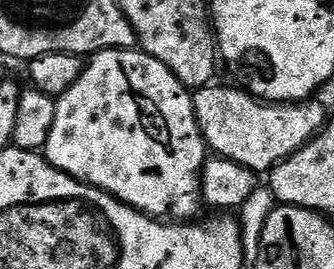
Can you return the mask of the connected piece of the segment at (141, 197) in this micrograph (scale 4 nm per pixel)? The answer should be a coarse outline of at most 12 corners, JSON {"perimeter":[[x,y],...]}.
{"perimeter":[[140,48],[56,99],[54,170],[162,220],[202,209],[193,95]]}

